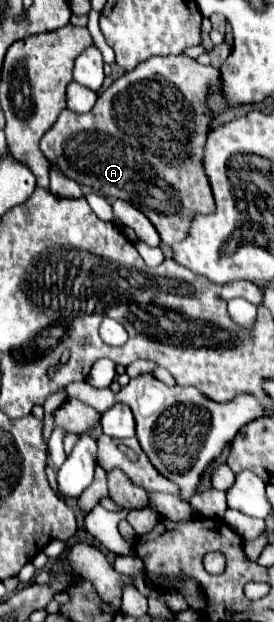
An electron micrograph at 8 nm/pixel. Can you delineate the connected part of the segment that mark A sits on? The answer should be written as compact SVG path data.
M166 55L166 57L152 57L144 63L140 63L136 69L132 69L130 73L122 75L120 79L116 79L104 93L98 95L98 101L96 105L92 107L90 113L74 113L74 111L68 111L64 109L58 117L58 121L54 123L54 127L42 137L42 153L44 157L52 163L52 165L58 165L60 171L86 185L88 189L96 191L98 195L104 195L104 197L116 197L116 199L124 199L128 203L132 203L136 209L140 209L150 221L152 225L156 227L156 231L160 233L160 241L164 245L174 245L178 243L180 239L186 237L188 229L190 229L190 223L192 223L192 215L196 213L202 213L206 215L210 209L214 209L214 197L212 197L212 191L210 191L210 185L208 185L208 179L204 175L204 169L202 169L202 153L204 153L204 145L206 145L206 137L208 137L208 123L210 123L210 113L206 109L206 91L210 87L210 83L214 83L216 89L220 89L220 71L214 69L214 67L204 67L204 65L198 65L194 59L190 57L184 57L184 55Z

